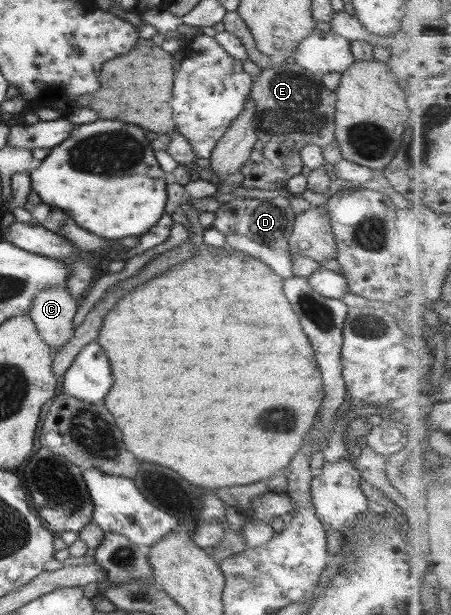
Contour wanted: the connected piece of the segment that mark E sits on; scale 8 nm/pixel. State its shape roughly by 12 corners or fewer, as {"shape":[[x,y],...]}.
{"shape":[[293,63],[260,68],[246,189],[285,187],[333,142],[336,97]]}

